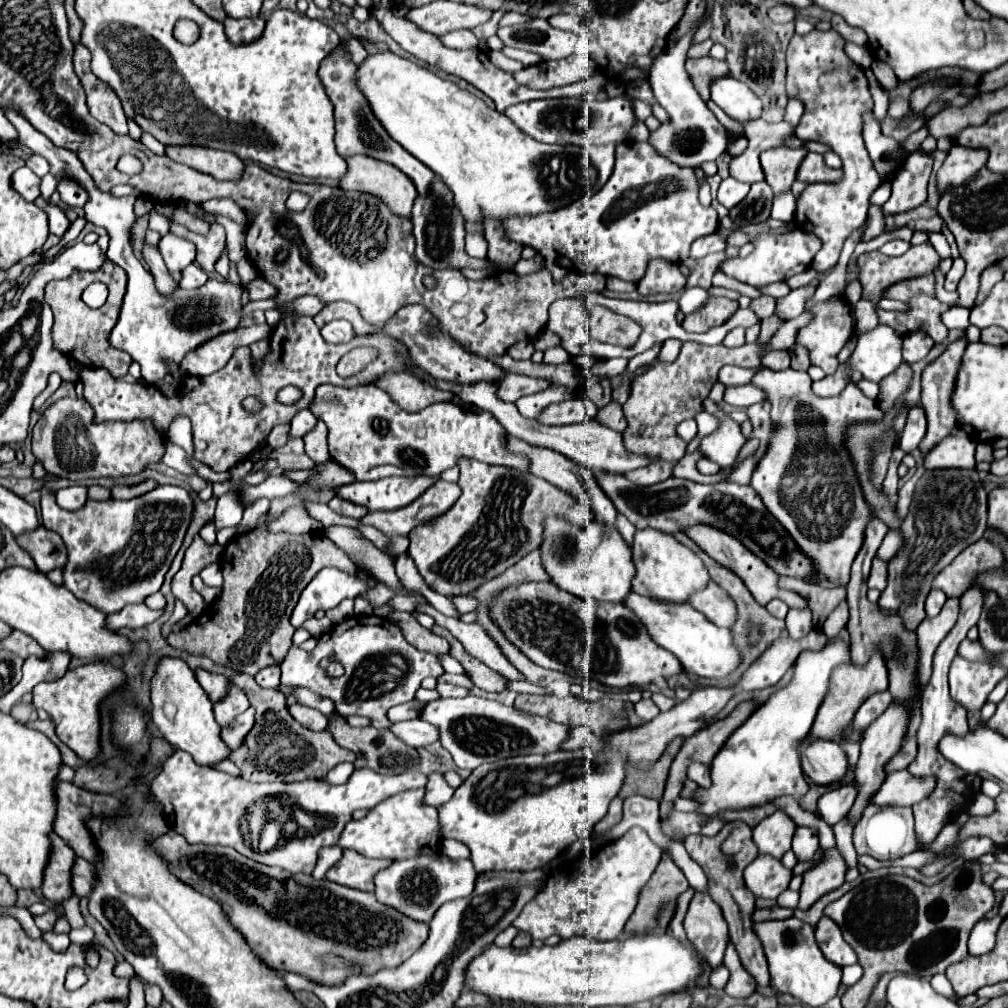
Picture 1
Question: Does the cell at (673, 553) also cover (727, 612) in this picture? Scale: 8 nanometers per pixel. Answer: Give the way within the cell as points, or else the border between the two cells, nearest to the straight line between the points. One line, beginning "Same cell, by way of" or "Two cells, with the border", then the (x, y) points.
Two cells, with the border (689, 603), (690, 599), (693, 597), (693, 594), (696, 594), (697, 592), (700, 592), (701, 590), (707, 588), (709, 582), (712, 581)

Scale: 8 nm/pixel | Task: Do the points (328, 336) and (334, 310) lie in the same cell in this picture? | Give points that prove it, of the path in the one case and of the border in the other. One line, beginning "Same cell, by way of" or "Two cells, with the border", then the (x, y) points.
Two cells, with the border (320, 329), (323, 328), (325, 324), (328, 324), (333, 320), (345, 319), (352, 324), (352, 327), (354, 328), (355, 338)

